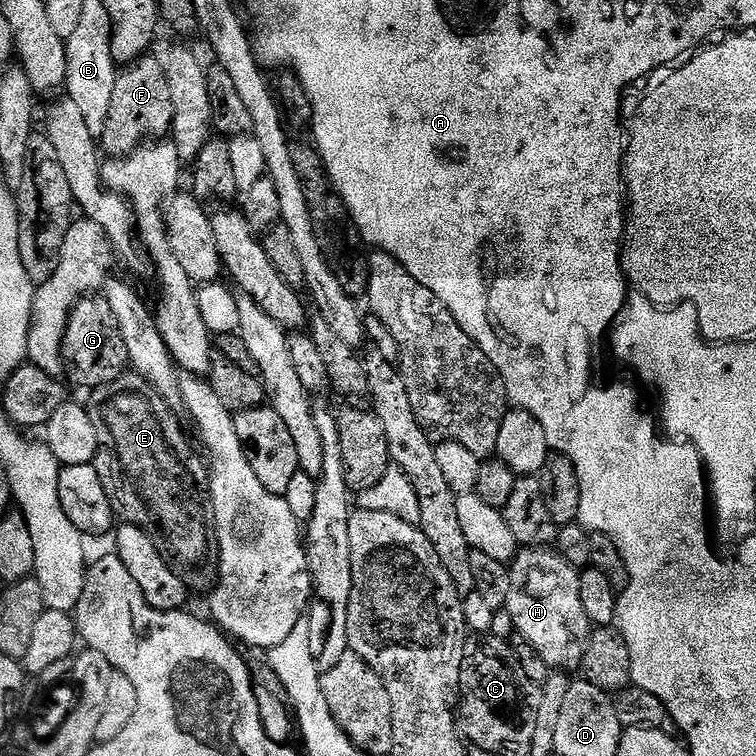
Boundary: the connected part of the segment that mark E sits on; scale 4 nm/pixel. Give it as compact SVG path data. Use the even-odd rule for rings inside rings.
M131 370L106 386L91 389L89 396L92 397L86 400L86 407L90 422L94 422L100 447L94 463L98 478L102 478L102 486L106 486L110 506L123 523L138 526L150 534L154 546L158 546L158 554L166 558L170 570L182 578L187 588L193 593L207 593L217 583L220 574L220 547L216 541L208 490L210 472L201 453L192 449L179 418L172 413L173 405L160 396L146 378Z

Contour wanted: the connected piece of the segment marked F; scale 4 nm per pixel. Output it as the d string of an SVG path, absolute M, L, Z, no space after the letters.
M155 55L141 56L133 64L127 65L117 75L114 82L114 94L110 98L110 118L106 118L106 130L98 137L99 147L108 158L127 158L153 138L164 138L172 131L174 122L174 101L170 99L170 82L166 78L166 70L161 61L156 61Z

